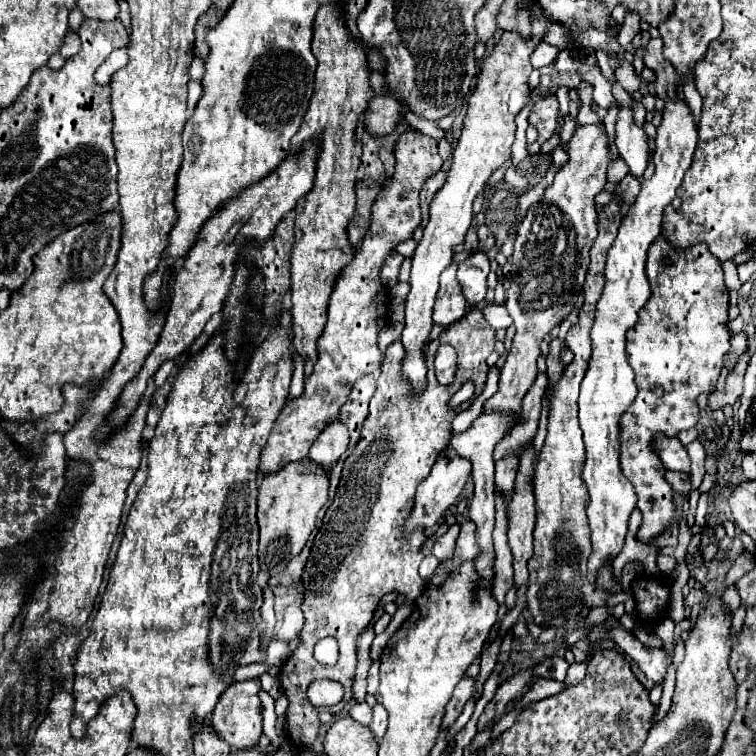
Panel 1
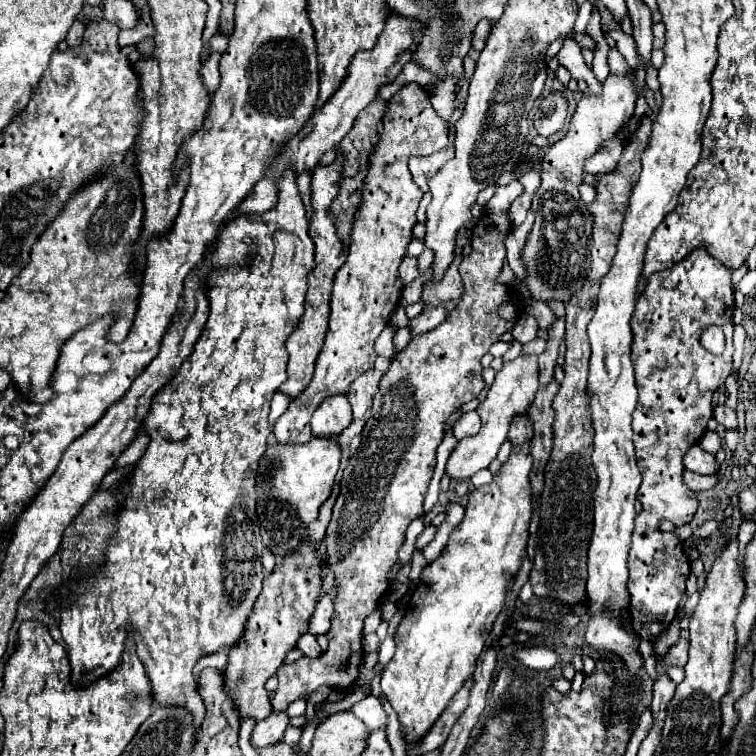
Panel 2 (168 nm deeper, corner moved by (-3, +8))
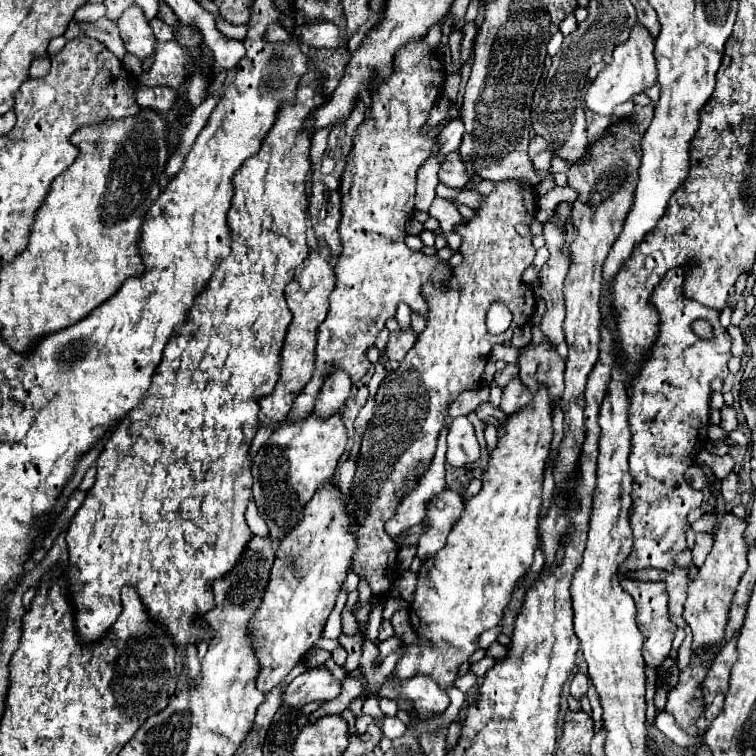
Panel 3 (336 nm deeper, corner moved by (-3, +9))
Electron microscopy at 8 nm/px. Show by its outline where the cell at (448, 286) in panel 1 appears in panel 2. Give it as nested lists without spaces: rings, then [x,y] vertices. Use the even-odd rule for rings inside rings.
[[[441,303],[437,307],[425,307],[421,311],[421,315],[417,315],[415,319],[409,319],[409,323],[407,323],[407,327],[411,331],[411,337],[435,329],[447,317],[447,313],[449,313],[451,307],[453,307],[451,303]]]

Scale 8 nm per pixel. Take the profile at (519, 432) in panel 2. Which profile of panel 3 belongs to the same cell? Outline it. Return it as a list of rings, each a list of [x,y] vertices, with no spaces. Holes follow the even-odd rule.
[[[513,380],[503,388],[503,400],[501,400],[501,412],[505,416],[511,416],[519,410],[523,410],[529,402],[531,402],[533,394],[527,392],[527,388],[523,386],[521,380]]]

